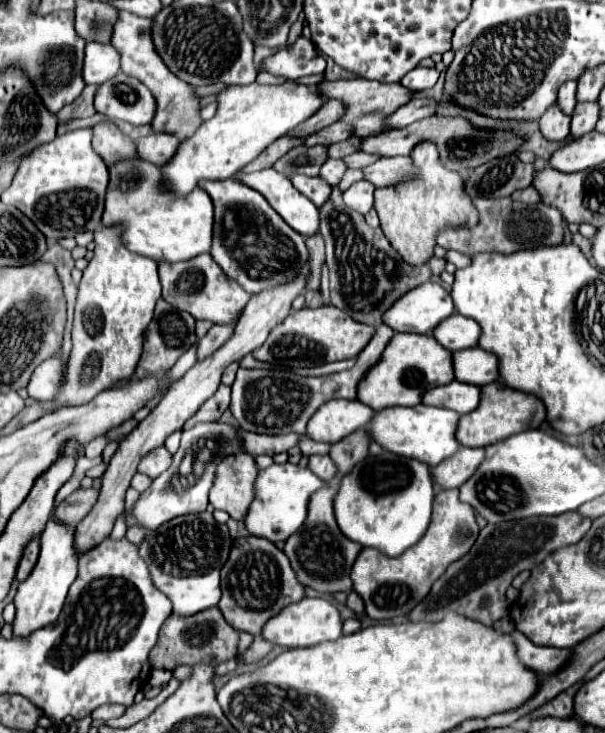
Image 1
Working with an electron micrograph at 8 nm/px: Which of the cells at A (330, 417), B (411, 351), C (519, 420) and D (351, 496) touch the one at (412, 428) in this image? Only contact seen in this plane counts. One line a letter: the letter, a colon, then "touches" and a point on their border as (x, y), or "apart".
A: touches (370, 419)
B: touches (397, 405)
C: touches (455, 433)
D: touches (409, 457)

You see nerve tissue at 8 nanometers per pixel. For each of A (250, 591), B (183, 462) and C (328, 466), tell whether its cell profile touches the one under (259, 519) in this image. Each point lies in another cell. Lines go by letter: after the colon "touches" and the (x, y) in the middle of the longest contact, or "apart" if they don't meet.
A: touches (262, 537)
B: apart
C: touches (316, 475)

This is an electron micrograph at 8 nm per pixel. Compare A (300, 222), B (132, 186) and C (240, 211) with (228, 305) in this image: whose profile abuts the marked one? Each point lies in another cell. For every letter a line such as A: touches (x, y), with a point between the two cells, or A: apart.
A: apart
B: touches (181, 261)
C: touches (227, 275)

